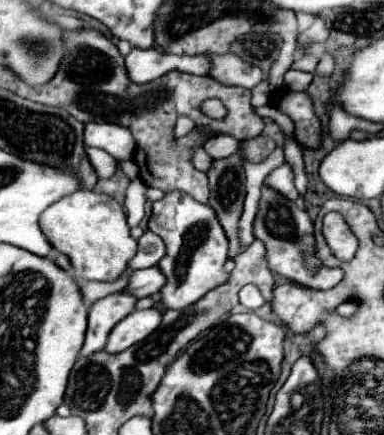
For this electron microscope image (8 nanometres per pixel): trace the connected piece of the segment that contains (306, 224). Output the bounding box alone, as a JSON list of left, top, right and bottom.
[253,185,343,289]

